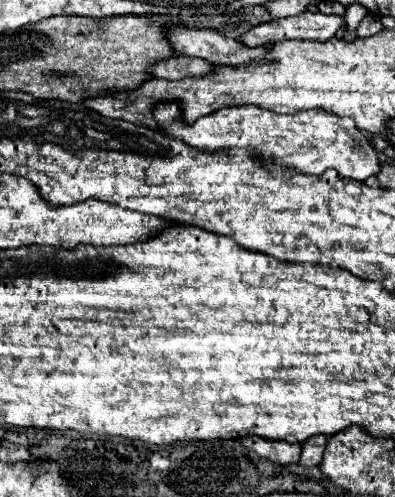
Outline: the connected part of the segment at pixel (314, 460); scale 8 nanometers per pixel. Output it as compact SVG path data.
M312 436L310 440L306 440L306 444L302 444L300 464L306 468L318 466L322 460L322 454L326 450L326 442L328 442L328 436Z

